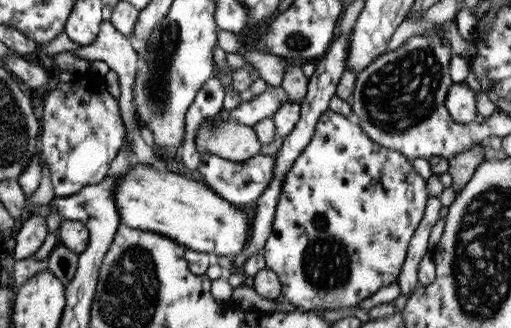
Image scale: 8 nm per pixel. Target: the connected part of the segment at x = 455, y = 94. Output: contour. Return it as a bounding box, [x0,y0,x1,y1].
[444,82,477,124]

